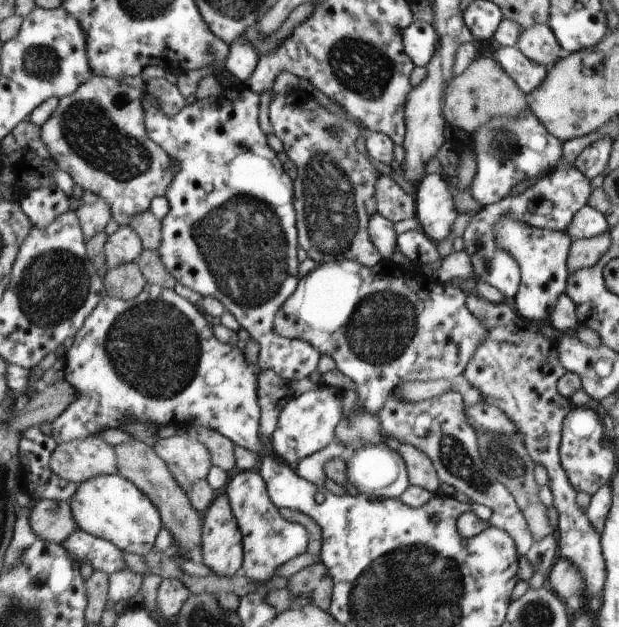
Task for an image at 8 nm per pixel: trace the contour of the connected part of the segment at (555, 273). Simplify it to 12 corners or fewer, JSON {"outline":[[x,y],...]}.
{"outline":[[504,215],[495,244],[519,267],[511,300],[546,323],[570,272],[568,234]]}

